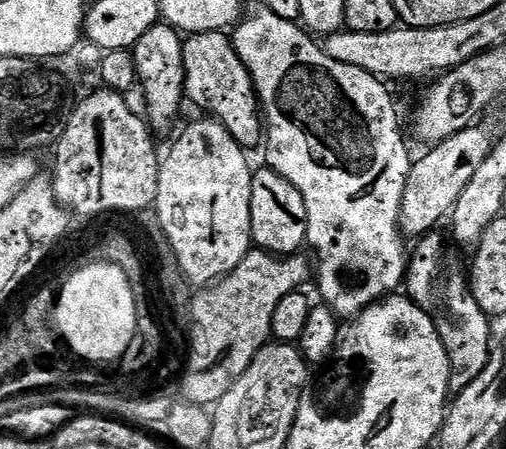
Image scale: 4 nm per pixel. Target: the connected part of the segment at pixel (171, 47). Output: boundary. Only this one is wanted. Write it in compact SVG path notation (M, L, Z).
M154 24L137 42L133 49L137 74L141 81L141 92L147 95L146 119L156 133L167 132L179 116L179 107L185 104L185 64L183 62L184 37L176 32L170 24Z

